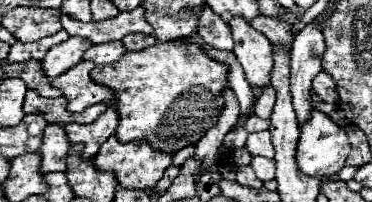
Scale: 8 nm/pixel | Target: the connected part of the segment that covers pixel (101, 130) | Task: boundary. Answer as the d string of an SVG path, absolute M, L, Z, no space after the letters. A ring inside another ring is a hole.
M110 105L94 123L90 123L90 125L70 123L64 127L64 131L66 131L66 137L70 139L70 143L82 143L84 145L82 159L92 159L98 153L100 145L110 135L114 135L116 125L118 125L118 113L116 113L116 107Z

